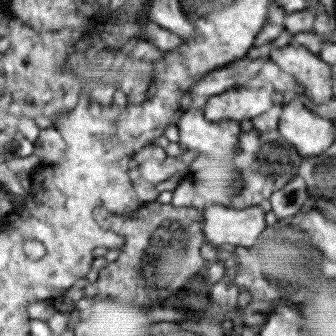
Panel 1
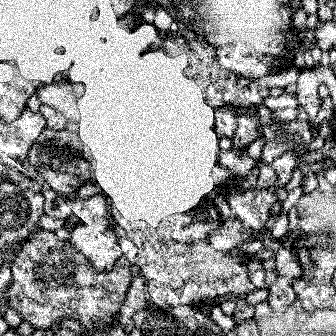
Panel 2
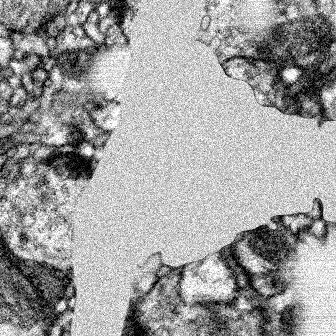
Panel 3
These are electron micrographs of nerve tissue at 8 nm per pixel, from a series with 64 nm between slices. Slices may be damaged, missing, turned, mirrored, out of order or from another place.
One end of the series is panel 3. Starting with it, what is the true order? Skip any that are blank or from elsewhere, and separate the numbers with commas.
3, 2, 1

